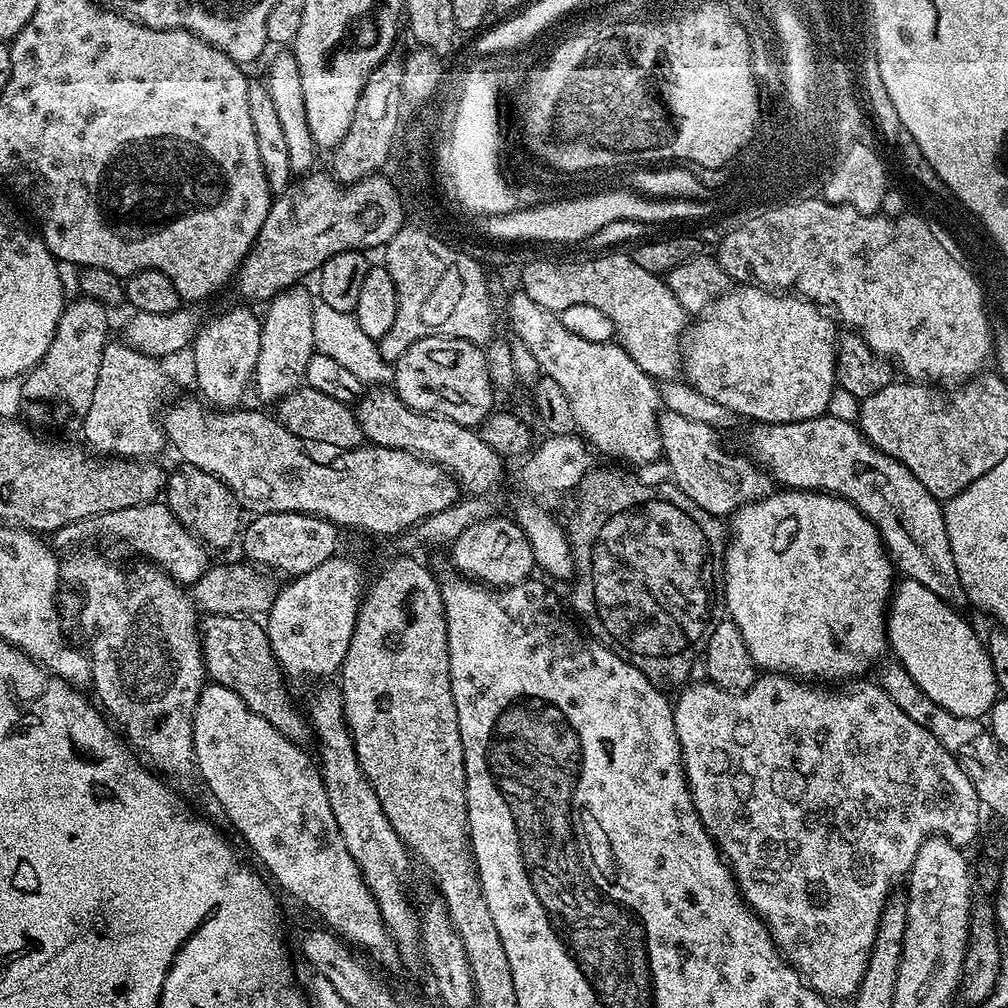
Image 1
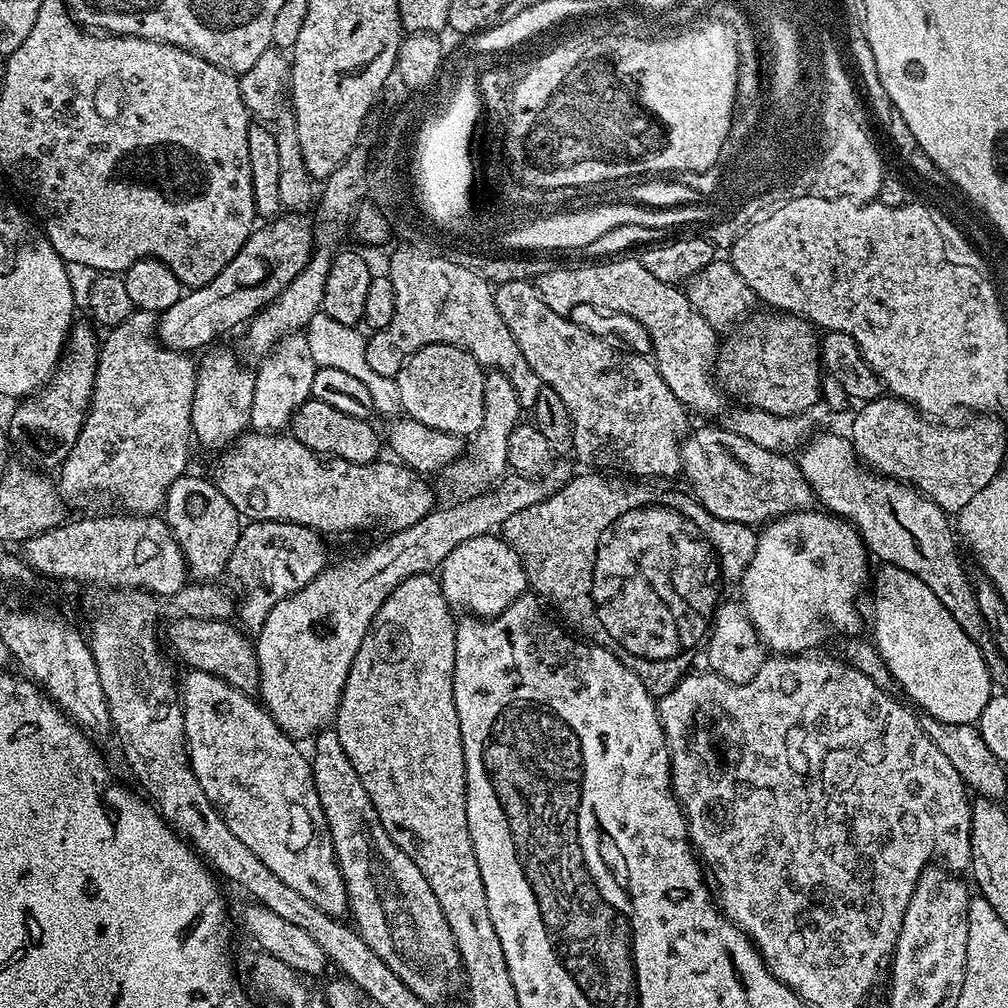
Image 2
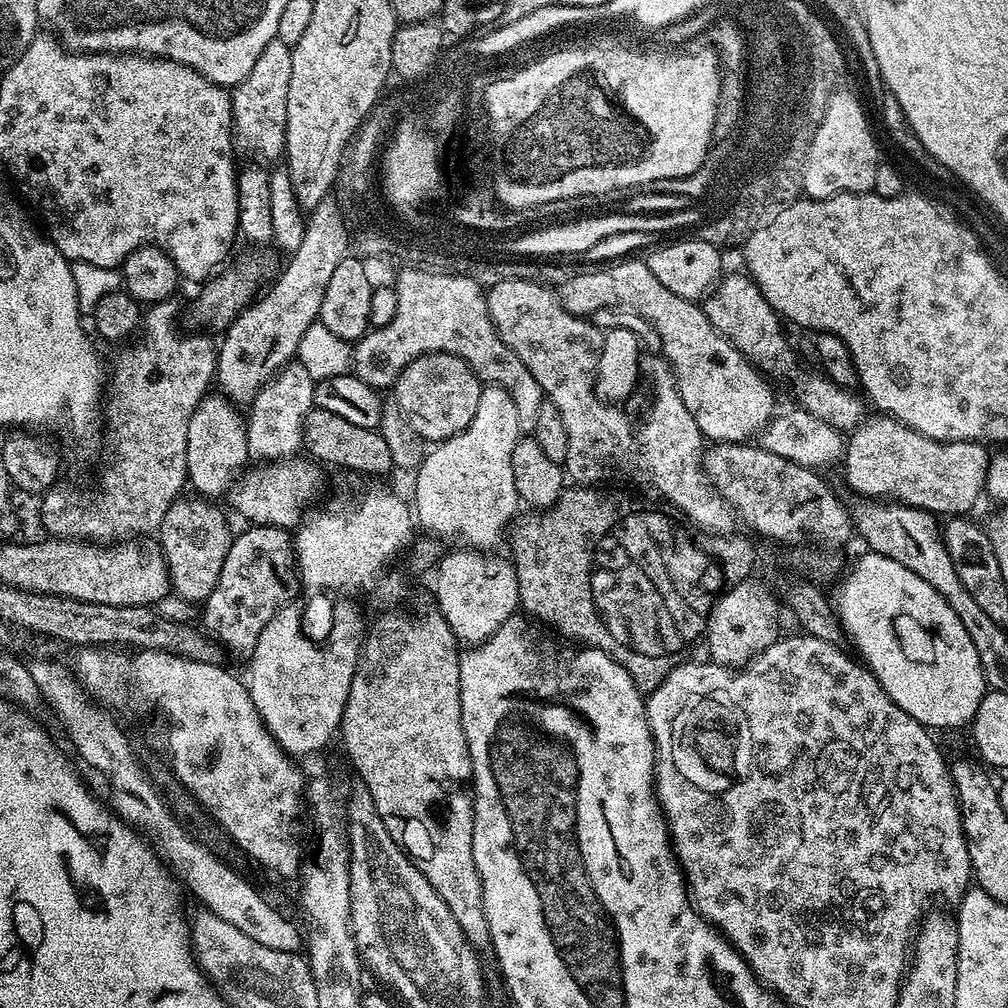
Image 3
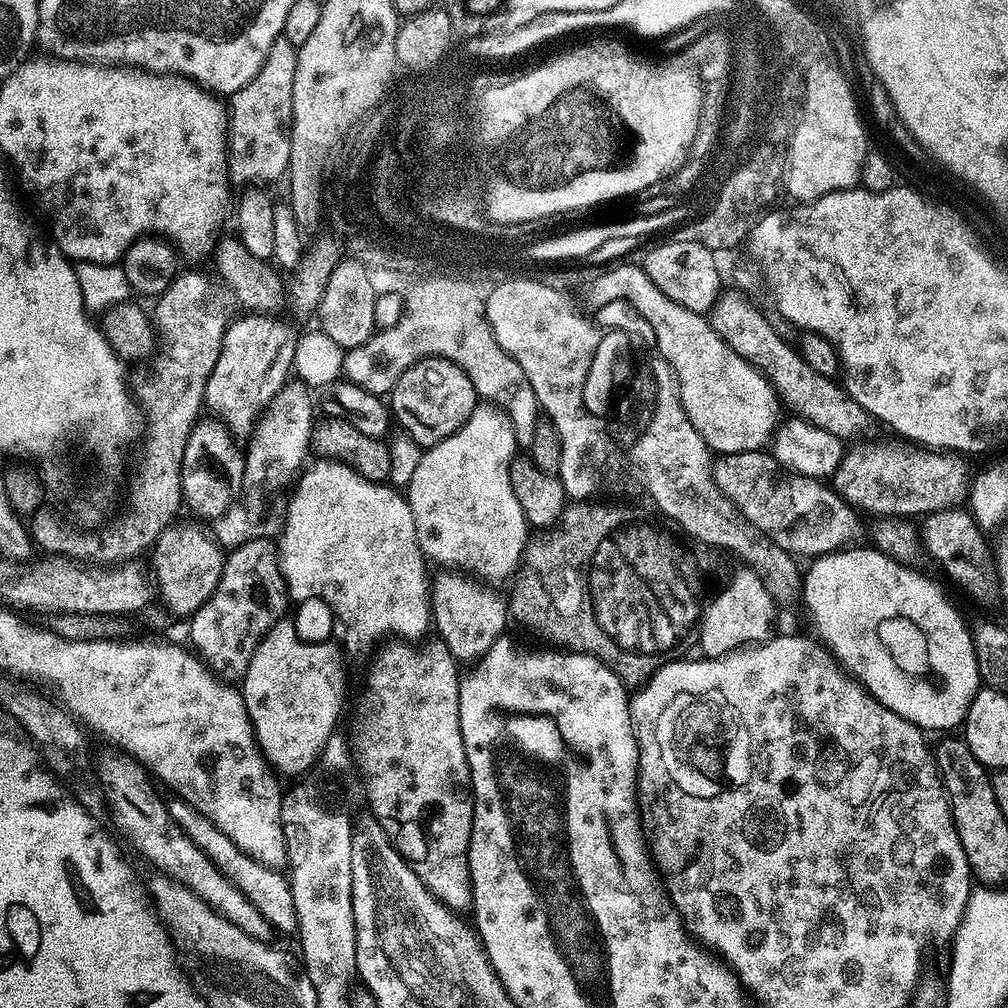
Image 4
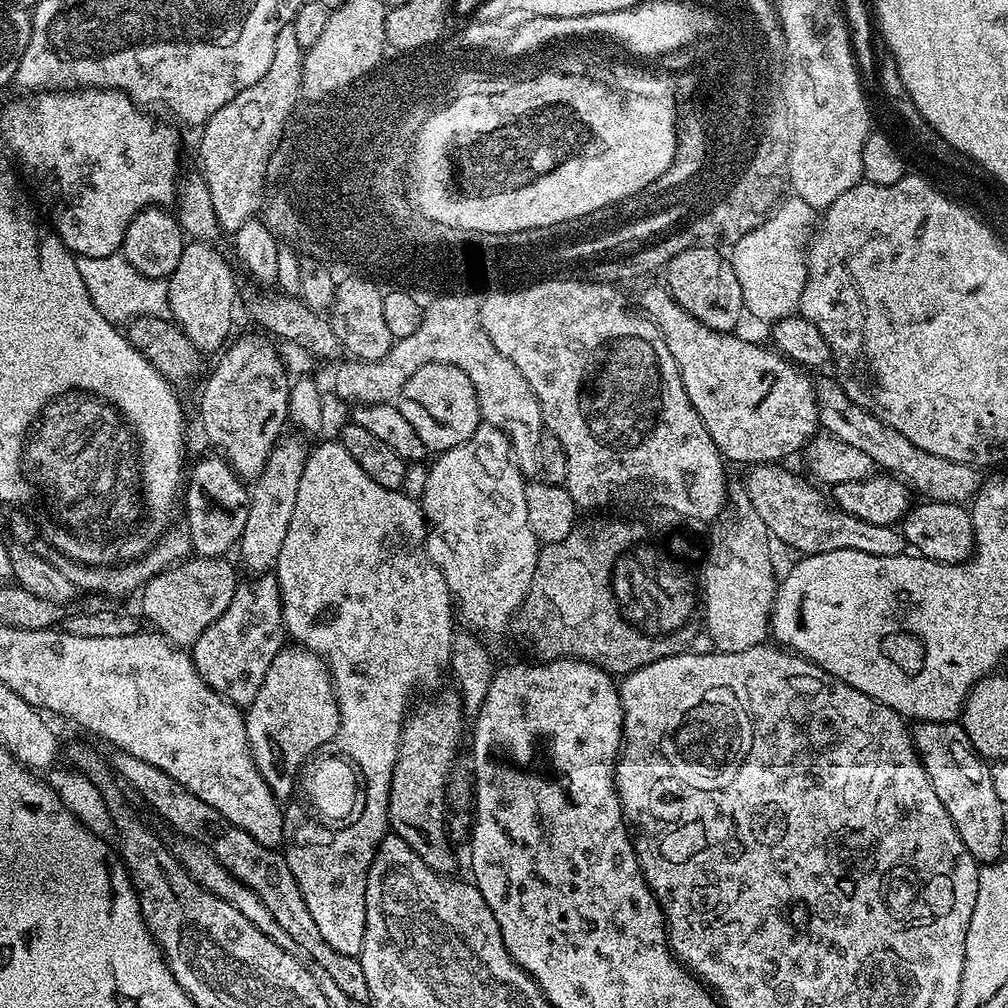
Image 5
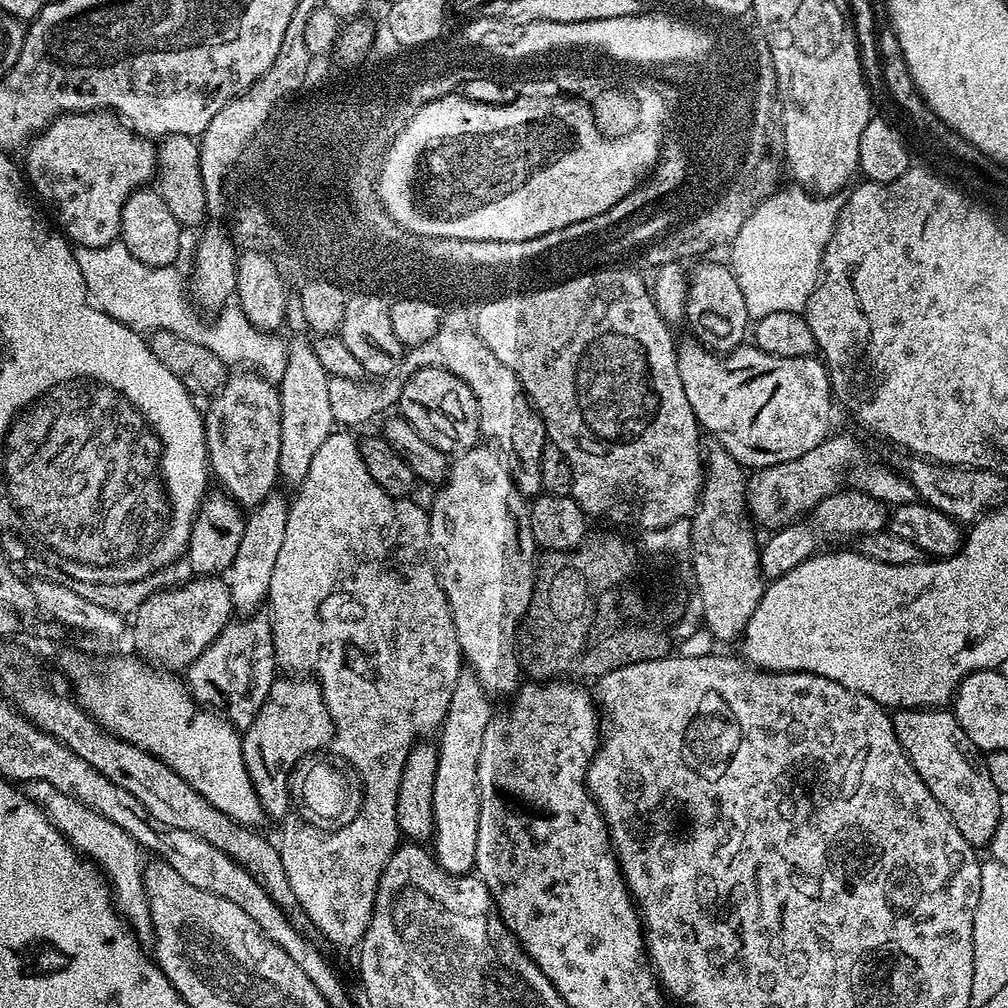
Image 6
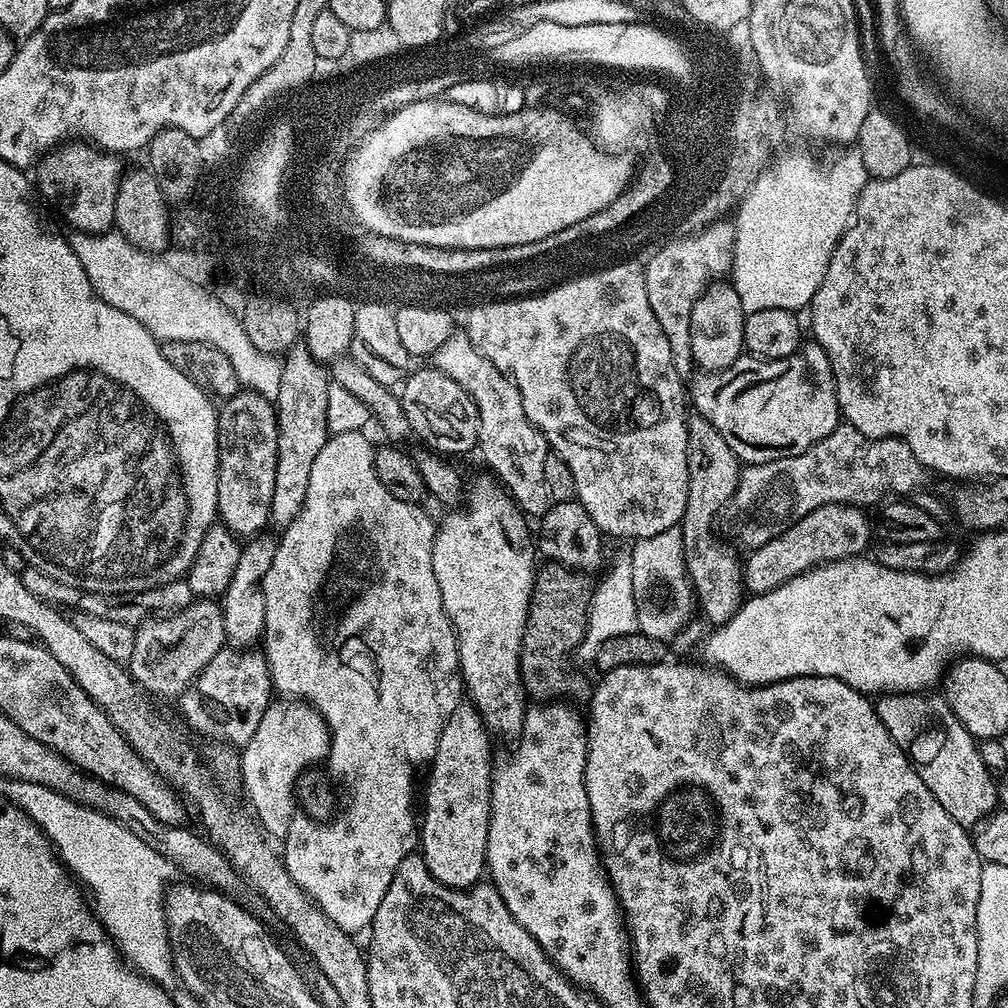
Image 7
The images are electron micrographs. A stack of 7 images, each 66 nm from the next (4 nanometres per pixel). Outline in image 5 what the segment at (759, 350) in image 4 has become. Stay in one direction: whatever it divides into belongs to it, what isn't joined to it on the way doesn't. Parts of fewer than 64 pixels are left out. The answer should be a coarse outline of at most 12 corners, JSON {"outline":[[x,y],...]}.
{"outline":[[815,385],[820,428],[862,450],[925,501],[967,505],[977,465],[938,458],[855,404]]}

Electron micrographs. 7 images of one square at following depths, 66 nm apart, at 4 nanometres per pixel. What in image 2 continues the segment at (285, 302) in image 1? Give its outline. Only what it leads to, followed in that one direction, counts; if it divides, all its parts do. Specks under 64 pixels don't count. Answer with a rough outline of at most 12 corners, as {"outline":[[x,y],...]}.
{"outline":[[304,334],[255,369],[251,427],[279,433],[310,399],[317,364]]}

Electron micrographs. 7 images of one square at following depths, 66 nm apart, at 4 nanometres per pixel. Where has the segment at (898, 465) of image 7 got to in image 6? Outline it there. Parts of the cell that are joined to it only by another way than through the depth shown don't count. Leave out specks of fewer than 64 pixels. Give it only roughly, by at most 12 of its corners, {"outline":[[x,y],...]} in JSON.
{"outline":[[829,435],[802,458],[748,476],[751,519],[791,524],[841,491],[860,460]]}

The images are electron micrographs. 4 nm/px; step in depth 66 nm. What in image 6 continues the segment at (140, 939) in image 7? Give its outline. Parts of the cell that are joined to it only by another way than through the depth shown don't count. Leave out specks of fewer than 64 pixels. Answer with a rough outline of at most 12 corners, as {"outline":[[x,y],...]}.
{"outline":[[48,783],[36,803],[103,871],[137,937],[152,932],[139,842]]}

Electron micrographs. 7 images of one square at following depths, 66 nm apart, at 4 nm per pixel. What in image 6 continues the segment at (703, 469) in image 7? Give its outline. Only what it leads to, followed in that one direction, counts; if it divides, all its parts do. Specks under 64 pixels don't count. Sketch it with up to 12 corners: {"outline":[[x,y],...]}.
{"outline":[[702,448],[690,517],[703,627],[735,641],[762,598],[746,469]]}

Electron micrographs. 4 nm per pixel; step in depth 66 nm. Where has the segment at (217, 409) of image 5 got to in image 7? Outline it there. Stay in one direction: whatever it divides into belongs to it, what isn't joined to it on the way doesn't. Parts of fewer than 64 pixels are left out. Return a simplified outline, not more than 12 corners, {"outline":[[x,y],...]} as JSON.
{"outline":[[240,390],[216,421],[218,520],[237,538],[270,524],[273,401]]}

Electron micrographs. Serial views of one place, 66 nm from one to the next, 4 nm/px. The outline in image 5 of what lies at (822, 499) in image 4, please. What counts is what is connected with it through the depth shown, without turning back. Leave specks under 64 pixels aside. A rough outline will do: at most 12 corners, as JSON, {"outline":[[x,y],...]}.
{"outline":[[780,464],[753,465],[747,496],[804,556],[905,553],[897,527],[831,506]]}

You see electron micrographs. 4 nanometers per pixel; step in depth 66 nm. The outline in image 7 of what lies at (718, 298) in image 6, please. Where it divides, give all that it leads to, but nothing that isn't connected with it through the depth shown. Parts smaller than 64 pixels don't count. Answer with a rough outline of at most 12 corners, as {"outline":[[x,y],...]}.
{"outline":[[713,282],[694,302],[690,350],[700,372],[745,351],[742,298]]}

